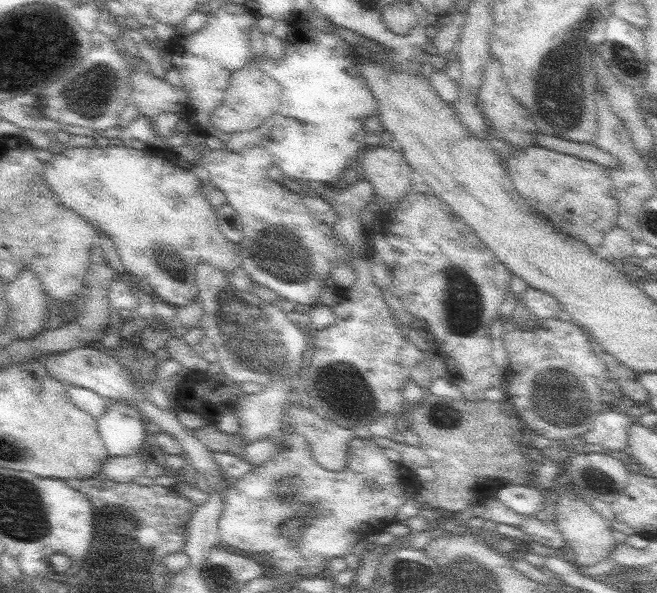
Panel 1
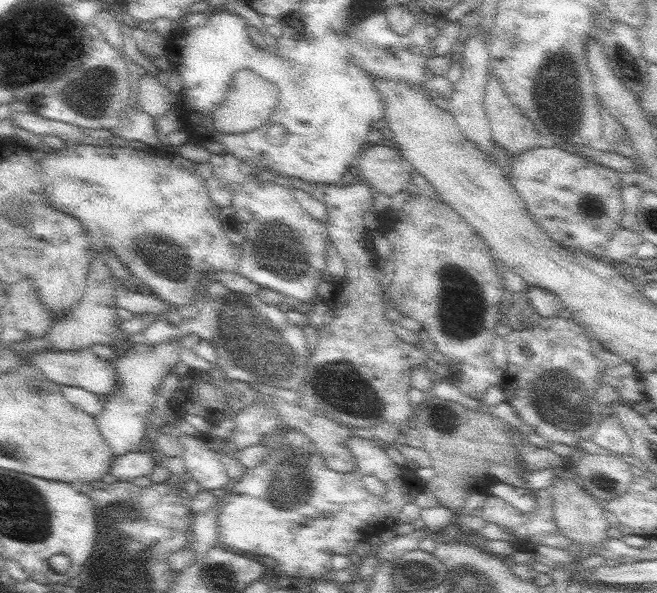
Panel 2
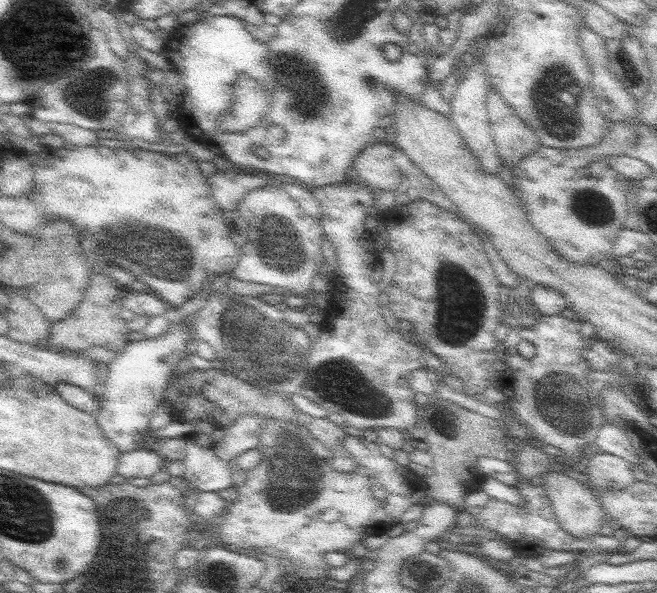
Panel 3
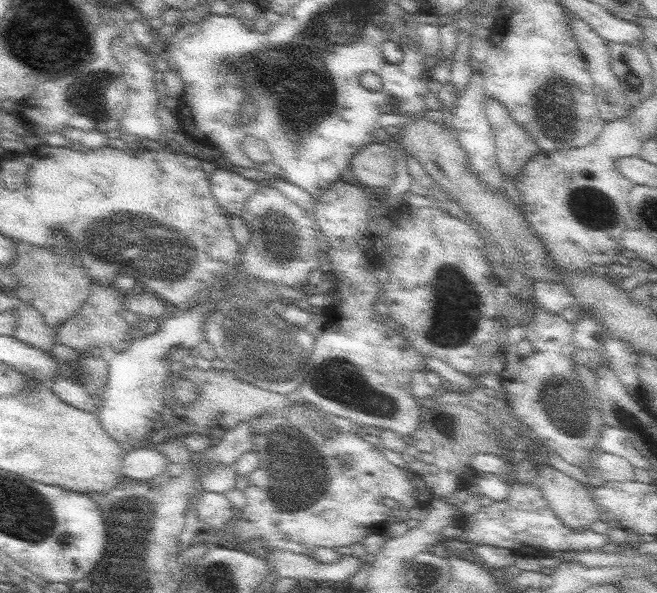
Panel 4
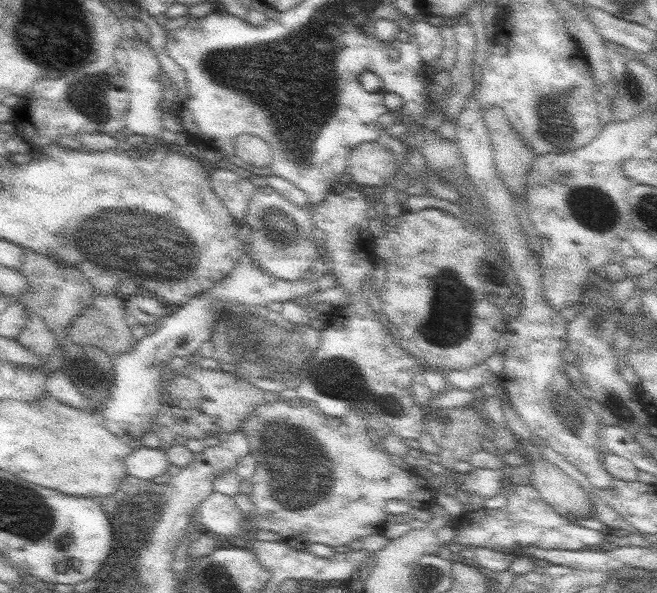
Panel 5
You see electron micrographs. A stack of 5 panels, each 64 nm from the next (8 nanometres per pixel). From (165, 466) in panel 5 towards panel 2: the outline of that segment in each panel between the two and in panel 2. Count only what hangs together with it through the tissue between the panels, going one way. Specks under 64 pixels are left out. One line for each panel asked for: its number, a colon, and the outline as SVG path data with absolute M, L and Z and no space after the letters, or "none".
2: M127 452L123 456L115 456L111 462L111 476L117 478L117 482L133 482L133 478L149 476L157 464L161 464L161 456L155 456L151 452Z
3: M133 450L133 452L123 452L123 456L119 458L119 466L117 466L117 476L121 476L121 480L129 480L133 482L135 478L147 478L151 480L165 464L165 458L157 452L151 450Z
4: M131 448L123 458L123 474L127 478L147 482L165 472L167 464L169 460L165 458L163 452L157 452L153 448L139 448L139 450Z

